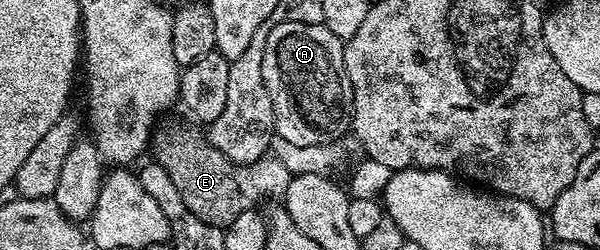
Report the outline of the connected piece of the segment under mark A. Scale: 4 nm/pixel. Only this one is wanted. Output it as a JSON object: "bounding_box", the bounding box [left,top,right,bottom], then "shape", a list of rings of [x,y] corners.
{"bounding_box":[271,17,353,147],"shape":[[[297,17],[286,18],[284,23],[275,23],[271,29],[271,34],[273,34],[273,39],[279,39],[279,47],[277,47],[277,51],[279,51],[279,57],[281,57],[281,65],[285,65],[285,69],[287,69],[291,81],[293,81],[295,87],[297,87],[297,93],[299,93],[299,99],[301,99],[301,107],[303,107],[303,119],[301,119],[301,121],[311,121],[313,125],[317,125],[317,127],[321,127],[321,129],[333,131],[333,133],[321,133],[321,135],[309,133],[309,135],[305,135],[305,137],[297,137],[295,141],[301,141],[301,147],[303,147],[303,141],[313,141],[313,145],[319,145],[320,143],[331,143],[340,140],[342,136],[339,134],[339,129],[344,129],[345,131],[348,130],[352,118],[353,106],[353,90],[351,89],[351,81],[349,80],[345,69],[345,44],[343,40],[339,37],[335,37],[335,33],[331,33],[331,29],[327,29],[324,23],[302,23],[300,18]]]}

